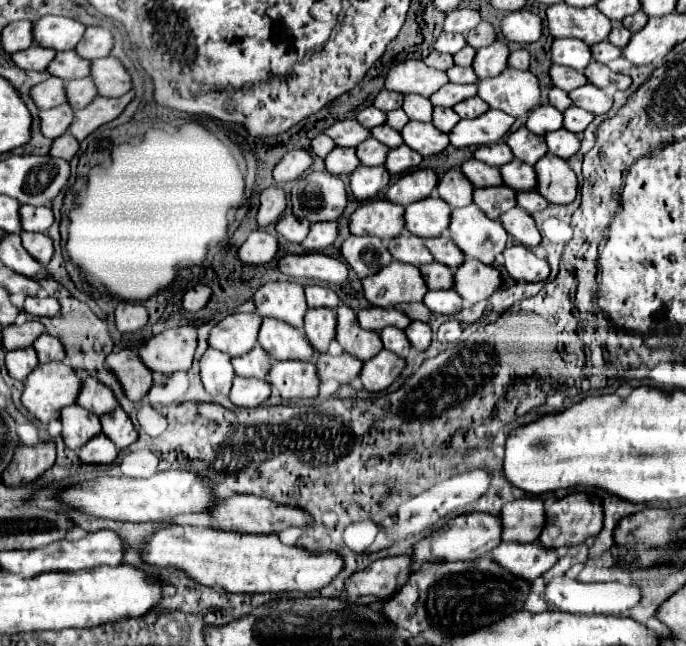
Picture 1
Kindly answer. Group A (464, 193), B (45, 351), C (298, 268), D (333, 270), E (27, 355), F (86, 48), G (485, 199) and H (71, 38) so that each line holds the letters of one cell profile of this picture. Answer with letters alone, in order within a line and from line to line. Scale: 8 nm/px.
A
B
C D
E
F
G
H

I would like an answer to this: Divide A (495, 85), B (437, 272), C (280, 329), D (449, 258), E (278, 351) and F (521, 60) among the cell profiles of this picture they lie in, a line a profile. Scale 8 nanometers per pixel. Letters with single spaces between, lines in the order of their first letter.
A
B
C E
D
F

